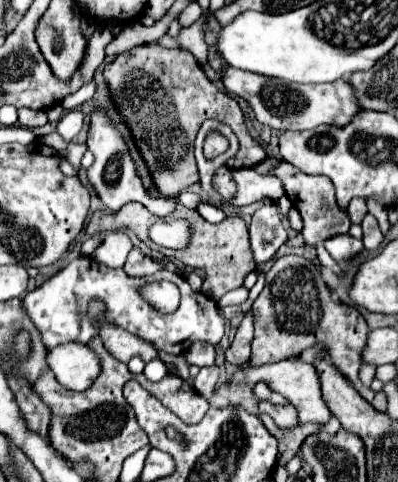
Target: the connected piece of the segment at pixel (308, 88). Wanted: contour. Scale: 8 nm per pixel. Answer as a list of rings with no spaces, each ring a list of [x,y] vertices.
[[[230,65],[222,67],[222,83],[228,93],[234,93],[248,101],[254,115],[260,123],[280,129],[280,131],[304,131],[314,129],[322,123],[326,125],[346,125],[350,119],[360,111],[358,103],[354,101],[354,91],[346,81],[338,79],[332,83],[312,83],[312,85],[298,85],[290,81],[278,81],[274,77],[262,77],[258,73],[240,71]]]

